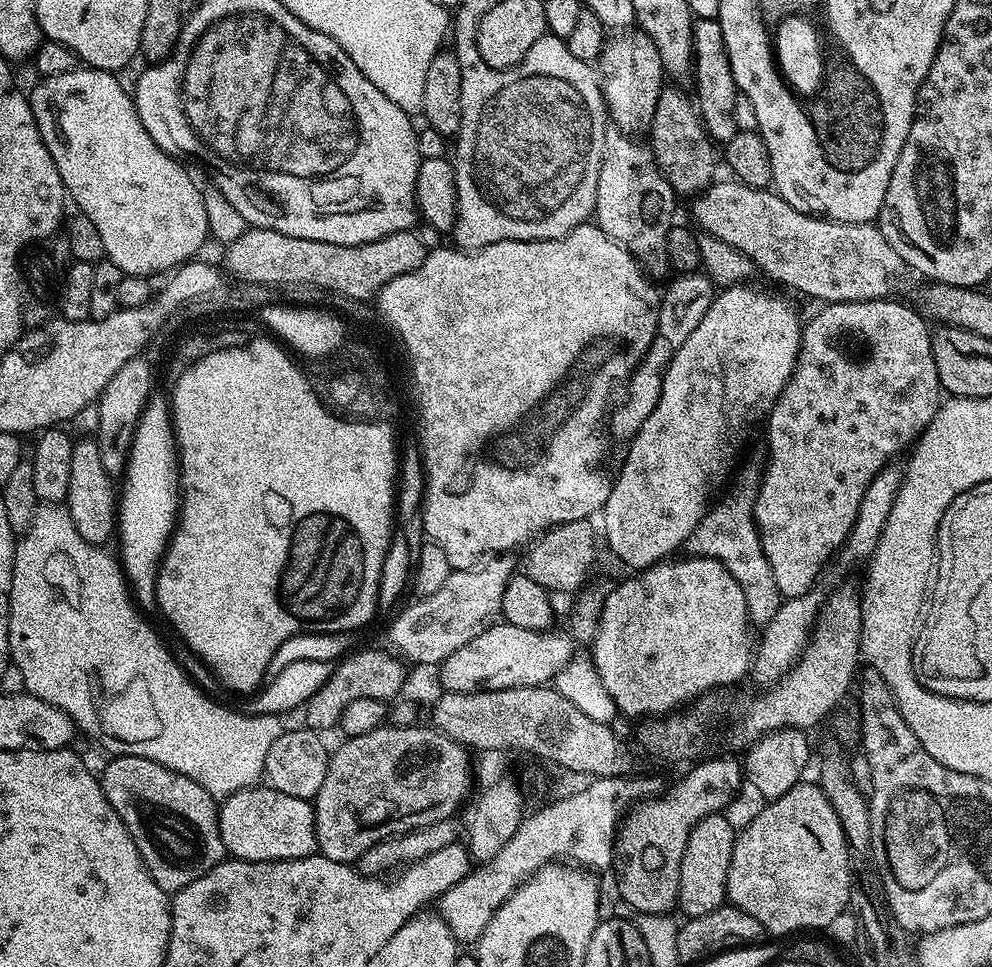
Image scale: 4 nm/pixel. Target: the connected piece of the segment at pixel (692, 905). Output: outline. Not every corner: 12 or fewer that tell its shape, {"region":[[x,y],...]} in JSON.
{"region":[[723,814],[702,818],[682,854],[685,917],[726,903],[738,832]]}

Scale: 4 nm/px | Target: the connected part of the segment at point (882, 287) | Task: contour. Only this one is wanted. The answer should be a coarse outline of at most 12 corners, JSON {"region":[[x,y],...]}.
{"region":[[717,179],[695,227],[819,302],[885,299],[906,272],[875,223]]}

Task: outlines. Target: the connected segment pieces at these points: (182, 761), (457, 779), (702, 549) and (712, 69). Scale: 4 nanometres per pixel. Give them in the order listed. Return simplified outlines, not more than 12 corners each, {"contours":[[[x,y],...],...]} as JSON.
{"contours":[[[41,503],[12,559],[24,691],[213,798],[279,715],[201,691],[121,561]],[[381,726],[329,755],[319,855],[452,820],[469,749]],[[762,472],[735,473],[686,548],[730,570],[749,621],[782,597],[754,518]],[[719,19],[692,26],[694,103],[708,137],[738,131],[738,94]]]}

